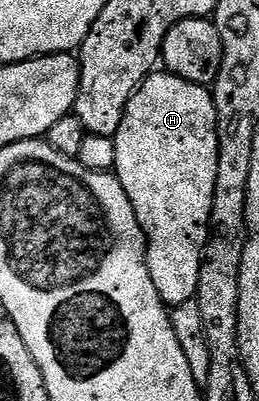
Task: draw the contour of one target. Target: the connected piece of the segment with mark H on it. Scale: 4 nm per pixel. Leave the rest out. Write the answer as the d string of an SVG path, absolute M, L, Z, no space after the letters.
M165 69L155 70L141 85L138 92L130 98L124 109L124 121L120 121L120 129L113 137L116 145L116 165L113 174L118 176L120 185L124 185L124 193L128 193L128 201L132 201L132 209L136 209L136 217L146 235L146 264L152 277L152 285L156 285L156 293L171 308L180 306L182 302L193 300L198 294L200 281L200 265L204 245L210 236L210 214L212 213L212 197L216 193L216 161L218 160L218 122L216 121L216 105L209 86L193 83L179 75L172 75Z

